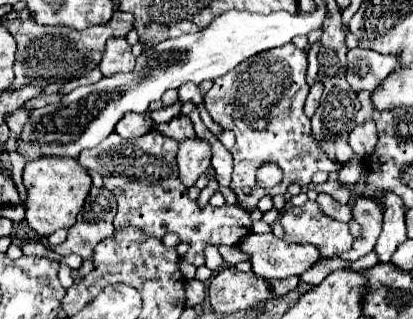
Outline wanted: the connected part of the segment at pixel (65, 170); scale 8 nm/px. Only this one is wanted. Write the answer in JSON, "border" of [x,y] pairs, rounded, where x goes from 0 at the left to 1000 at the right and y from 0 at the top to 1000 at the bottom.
{"border":[[[92,492],[82,505],[68,505],[53,561],[68,592],[63,693],[73,718],[82,718],[97,743],[116,743],[140,718],[174,712],[223,586],[223,555],[213,549],[213,530],[174,492]]]}

